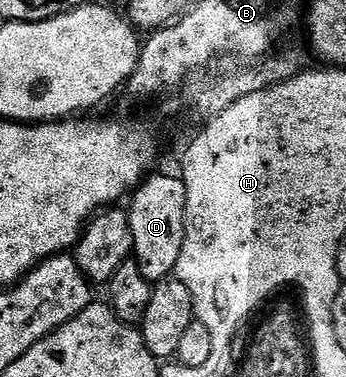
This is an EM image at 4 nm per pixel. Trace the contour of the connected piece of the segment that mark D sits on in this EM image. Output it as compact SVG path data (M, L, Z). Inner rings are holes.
M160 173L157 177L151 177L141 181L131 194L132 205L128 209L128 218L130 231L134 235L134 259L142 275L155 283L175 274L178 255L182 255L182 243L186 235L186 187L180 175L171 177L168 173Z

